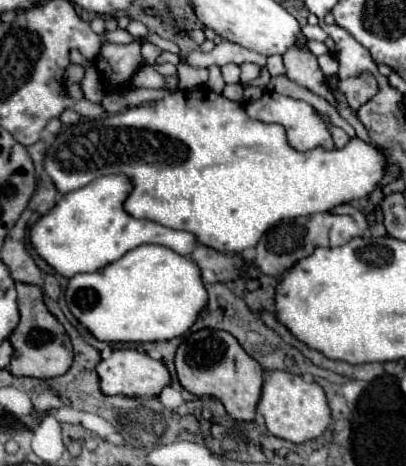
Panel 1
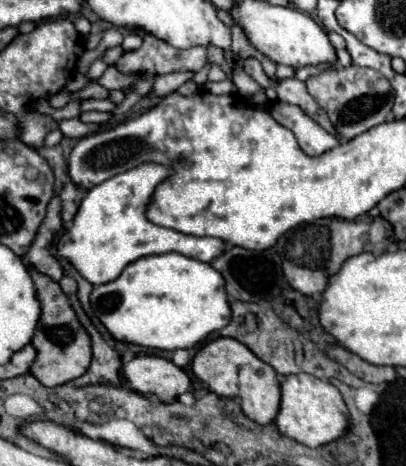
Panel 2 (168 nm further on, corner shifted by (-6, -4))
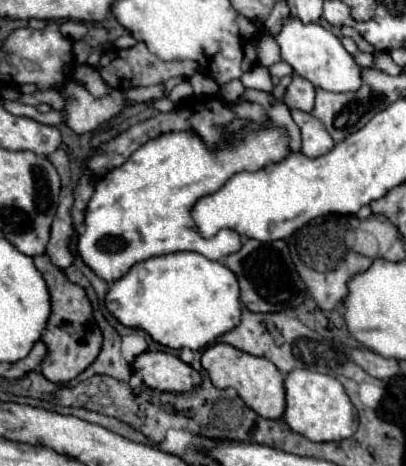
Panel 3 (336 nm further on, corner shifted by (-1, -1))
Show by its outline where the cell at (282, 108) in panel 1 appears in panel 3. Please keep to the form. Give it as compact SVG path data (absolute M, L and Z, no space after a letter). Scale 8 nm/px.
M291 111L291 115L293 115L293 121L301 129L301 153L303 155L319 157L335 145L335 141L327 133L325 125L317 117L303 113L303 111Z

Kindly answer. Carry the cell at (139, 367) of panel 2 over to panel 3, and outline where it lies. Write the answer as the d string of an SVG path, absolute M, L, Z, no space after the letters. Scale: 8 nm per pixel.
M145 351L141 355L135 357L133 361L133 373L141 375L143 383L155 391L173 391L173 393L187 393L193 391L195 387L201 385L201 375L189 367L187 363L183 363L179 357L163 353L163 351Z

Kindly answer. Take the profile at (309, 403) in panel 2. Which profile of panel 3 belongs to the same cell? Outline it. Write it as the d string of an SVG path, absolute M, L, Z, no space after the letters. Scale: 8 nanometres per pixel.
M293 369L285 377L285 399L287 407L283 421L309 441L339 441L351 437L357 431L357 411L349 401L343 385L331 375Z

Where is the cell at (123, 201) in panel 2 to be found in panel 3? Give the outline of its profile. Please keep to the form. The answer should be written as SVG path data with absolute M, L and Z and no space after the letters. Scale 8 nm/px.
M251 125L251 131L229 137L227 145L217 151L207 149L203 141L193 133L179 131L179 133L159 135L157 139L151 139L147 141L147 145L139 147L121 167L111 169L105 177L97 181L95 193L89 199L85 209L85 231L77 239L77 253L81 255L85 265L99 279L107 283L113 283L119 277L123 277L123 273L127 273L127 269L139 261L145 261L157 255L175 253L175 251L195 251L205 255L207 259L221 261L223 257L227 257L227 253L235 253L235 249L239 249L241 237L231 229L223 229L215 237L203 239L193 229L193 219L189 217L191 205L203 195L217 191L231 175L239 171L263 169L269 163L281 161L287 153L289 153L289 147L287 147L287 137L283 129L263 127L263 125Z

